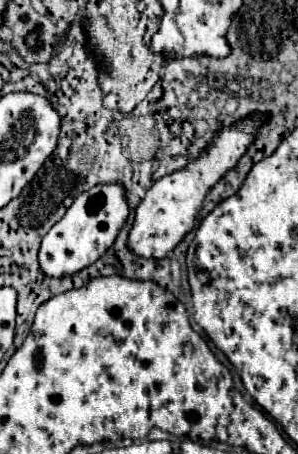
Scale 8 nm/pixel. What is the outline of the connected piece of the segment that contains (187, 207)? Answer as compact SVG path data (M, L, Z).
M255 115L235 123L233 127L219 131L213 145L205 149L199 159L189 163L183 171L177 171L173 175L155 181L135 211L135 221L129 231L127 247L143 259L169 257L173 249L181 243L181 239L195 227L195 217L209 189L225 175L225 171L229 171L239 161L247 145L253 141L253 131L257 129L257 125L261 125L261 121L263 115Z

